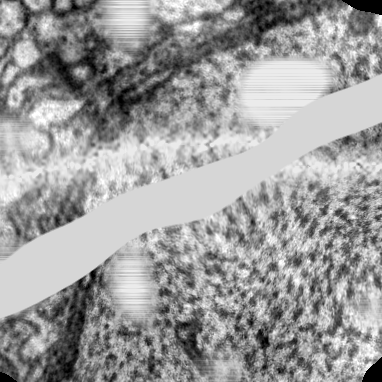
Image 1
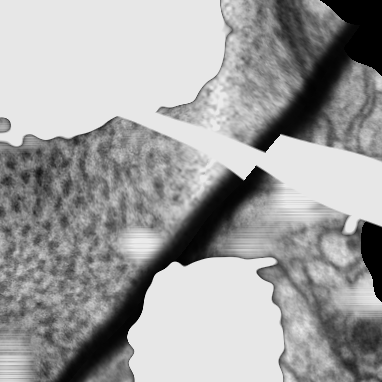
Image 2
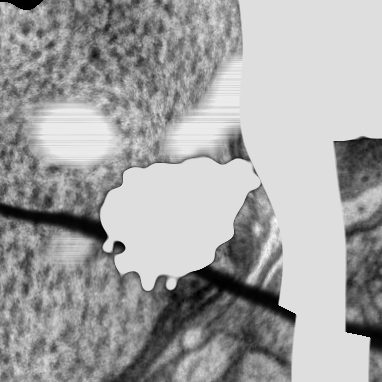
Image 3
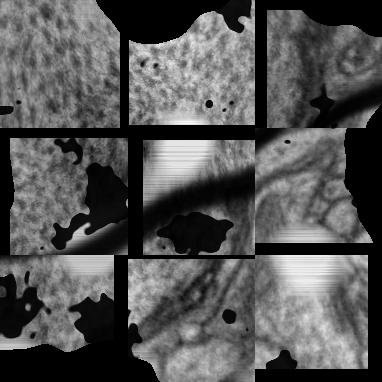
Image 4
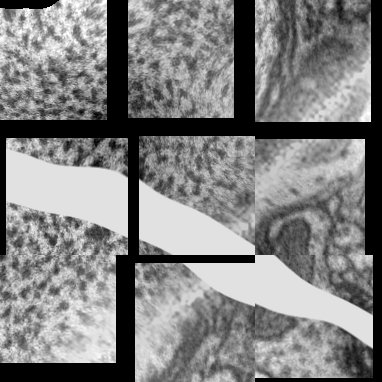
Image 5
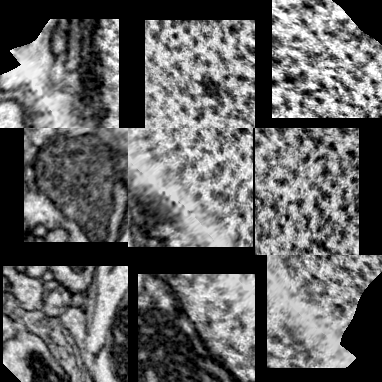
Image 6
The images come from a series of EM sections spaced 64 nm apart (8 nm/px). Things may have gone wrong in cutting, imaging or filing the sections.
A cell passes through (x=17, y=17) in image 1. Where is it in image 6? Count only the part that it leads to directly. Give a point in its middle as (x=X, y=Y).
(x=28, y=290)

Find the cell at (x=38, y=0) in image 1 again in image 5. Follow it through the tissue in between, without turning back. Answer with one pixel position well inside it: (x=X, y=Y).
(x=337, y=263)

